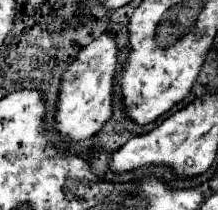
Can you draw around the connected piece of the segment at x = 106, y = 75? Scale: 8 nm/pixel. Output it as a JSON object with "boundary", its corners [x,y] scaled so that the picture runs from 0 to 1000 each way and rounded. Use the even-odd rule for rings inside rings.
{"boundary":[[[472,157],[454,186],[408,205],[362,243],[344,290],[307,319],[271,395],[261,529],[252,529],[252,614],[298,643],[298,681],[353,681],[436,643],[482,576],[500,567],[509,452],[518,452],[518,357],[537,319],[537,214],[500,157]]]}

